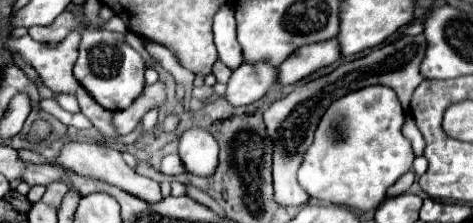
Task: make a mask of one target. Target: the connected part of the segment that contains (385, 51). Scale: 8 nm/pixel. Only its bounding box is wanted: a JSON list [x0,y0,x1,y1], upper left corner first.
[265,34,427,206]

